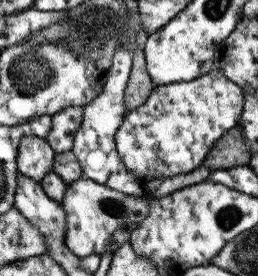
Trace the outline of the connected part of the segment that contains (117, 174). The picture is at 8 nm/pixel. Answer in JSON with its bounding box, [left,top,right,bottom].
[72,45,146,197]

